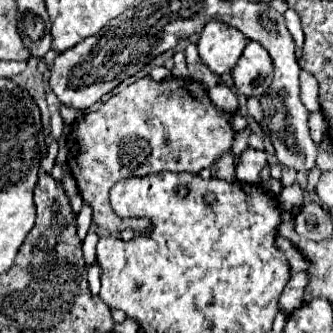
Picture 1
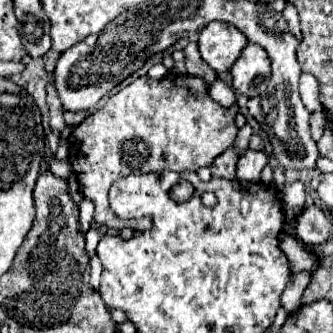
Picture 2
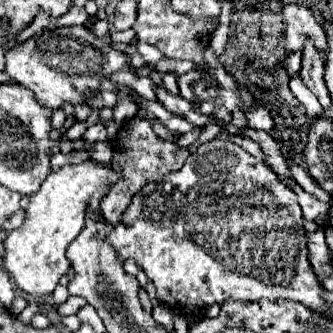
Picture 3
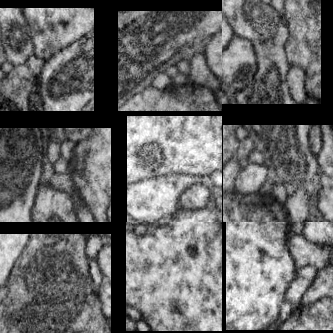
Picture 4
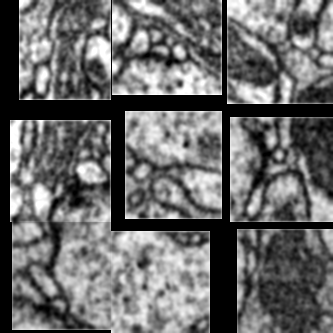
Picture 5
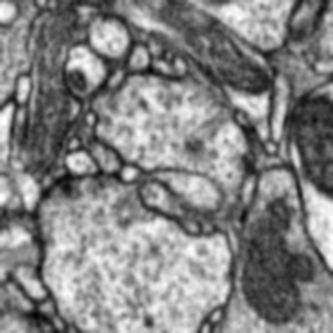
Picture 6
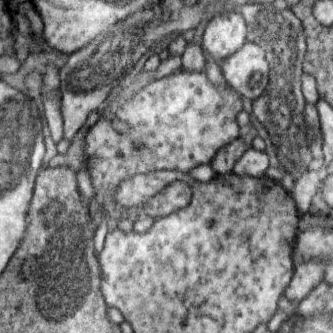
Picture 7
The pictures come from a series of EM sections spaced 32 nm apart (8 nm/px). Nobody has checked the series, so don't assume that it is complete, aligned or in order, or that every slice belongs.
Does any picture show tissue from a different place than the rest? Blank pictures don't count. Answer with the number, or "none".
3

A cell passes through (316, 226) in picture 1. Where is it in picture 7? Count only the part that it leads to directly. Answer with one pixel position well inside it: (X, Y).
(329, 245)

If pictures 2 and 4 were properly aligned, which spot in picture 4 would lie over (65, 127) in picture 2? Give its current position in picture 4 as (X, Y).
(64, 143)

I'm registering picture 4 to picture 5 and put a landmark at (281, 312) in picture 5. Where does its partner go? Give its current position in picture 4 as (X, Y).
(65, 317)

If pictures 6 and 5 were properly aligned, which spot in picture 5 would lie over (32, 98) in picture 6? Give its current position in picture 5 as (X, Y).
(51, 87)

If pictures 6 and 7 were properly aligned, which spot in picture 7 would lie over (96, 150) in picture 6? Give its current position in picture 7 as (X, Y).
(236, 150)

